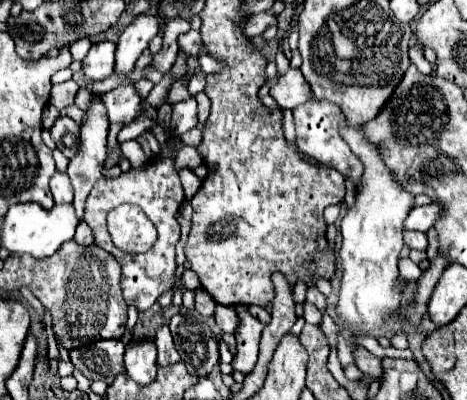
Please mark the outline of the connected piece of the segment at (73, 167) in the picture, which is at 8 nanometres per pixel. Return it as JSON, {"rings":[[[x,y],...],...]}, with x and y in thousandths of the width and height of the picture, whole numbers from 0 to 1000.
{"rings":[[[201,238],[197,273],[184,283],[171,333],[171,383],[146,408],[146,443],[158,473],[158,523],[176,548],[180,503],[206,453],[223,448],[218,408],[227,398],[227,338],[231,338],[231,298],[223,288],[223,268],[214,268],[210,238]]]}

